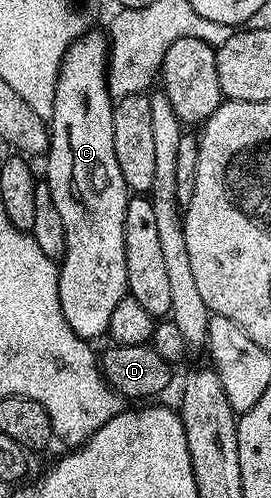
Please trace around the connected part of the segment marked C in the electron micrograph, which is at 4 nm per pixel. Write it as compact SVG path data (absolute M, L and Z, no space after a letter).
M96 30L86 32L69 47L63 58L55 86L51 139L43 176L44 183L51 190L55 210L59 210L59 218L63 218L63 230L67 230L67 250L59 262L57 274L59 306L67 326L71 326L73 333L86 342L93 342L96 336L104 337L108 333L111 314L115 314L115 306L119 306L129 287L123 226L131 193L123 174L119 174L119 162L115 162L115 100L109 95L108 88L110 41L102 33L101 36Z

